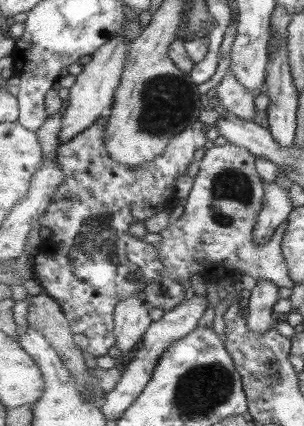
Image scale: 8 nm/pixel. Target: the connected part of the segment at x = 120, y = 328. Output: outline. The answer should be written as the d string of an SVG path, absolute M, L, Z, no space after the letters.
M133 295L131 299L119 302L116 309L115 335L121 356L116 358L116 366L126 368L134 358L137 344L144 340L153 324L151 310L142 295Z

